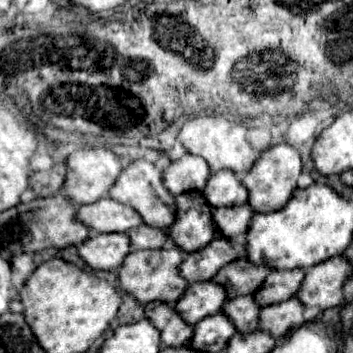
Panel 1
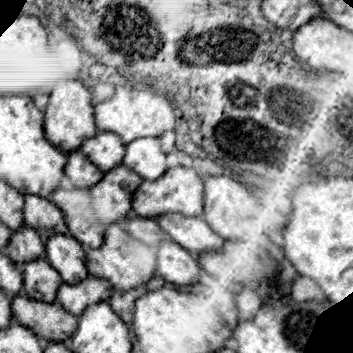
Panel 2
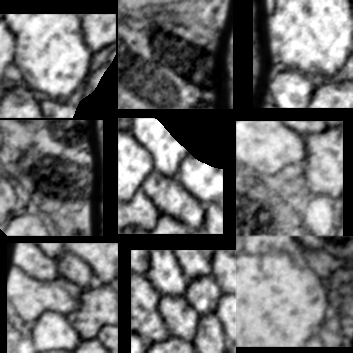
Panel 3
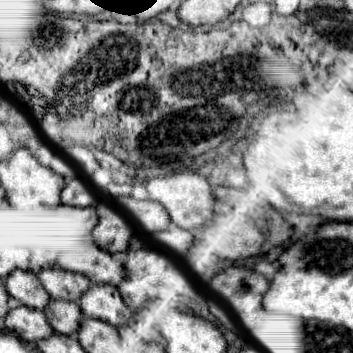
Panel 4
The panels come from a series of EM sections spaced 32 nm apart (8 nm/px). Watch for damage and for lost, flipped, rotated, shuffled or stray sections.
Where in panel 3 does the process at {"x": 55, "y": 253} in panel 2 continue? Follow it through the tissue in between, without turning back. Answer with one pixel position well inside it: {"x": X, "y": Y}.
{"x": 167, "y": 276}

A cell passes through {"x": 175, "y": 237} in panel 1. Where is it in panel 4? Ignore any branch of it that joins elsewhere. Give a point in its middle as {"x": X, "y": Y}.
{"x": 115, "y": 231}

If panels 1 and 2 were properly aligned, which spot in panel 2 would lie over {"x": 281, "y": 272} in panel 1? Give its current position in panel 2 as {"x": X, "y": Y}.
{"x": 15, "y": 195}

